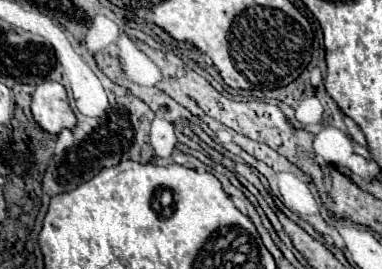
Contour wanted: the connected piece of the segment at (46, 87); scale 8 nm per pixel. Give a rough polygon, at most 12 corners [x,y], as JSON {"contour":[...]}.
{"contour":[[42,82],[32,116],[50,134],[72,130],[76,116],[62,84]]}

